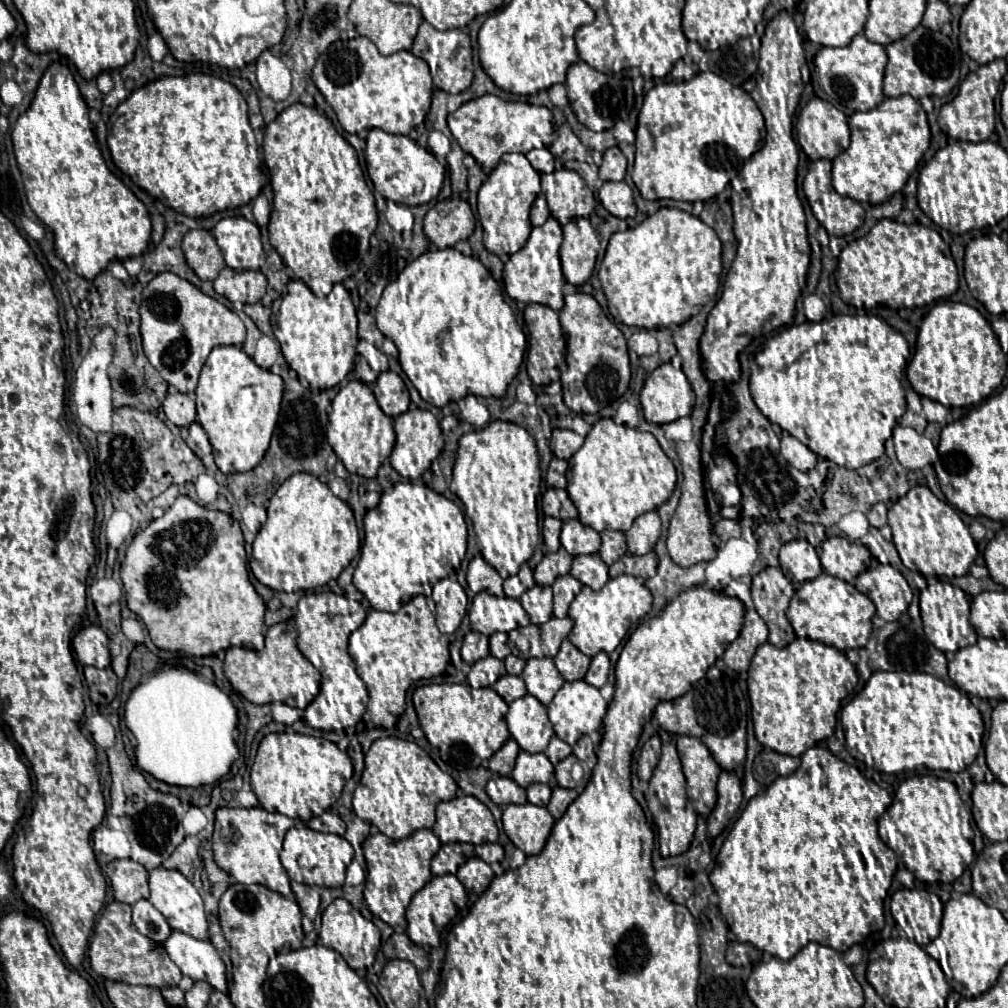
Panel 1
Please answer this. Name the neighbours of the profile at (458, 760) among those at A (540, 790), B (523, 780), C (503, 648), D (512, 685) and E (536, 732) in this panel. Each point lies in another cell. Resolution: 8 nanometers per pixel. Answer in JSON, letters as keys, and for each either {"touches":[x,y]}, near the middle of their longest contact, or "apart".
{"A":"apart","B":"apart","C":"apart","D":{"touches":[499,695]},"E":{"touches":[506,722]}}

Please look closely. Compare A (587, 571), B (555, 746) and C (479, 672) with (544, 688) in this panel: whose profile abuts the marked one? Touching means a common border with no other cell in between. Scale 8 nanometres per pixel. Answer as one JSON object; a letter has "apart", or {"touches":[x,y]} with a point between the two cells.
{"A":"apart","B":"apart","C":"apart"}

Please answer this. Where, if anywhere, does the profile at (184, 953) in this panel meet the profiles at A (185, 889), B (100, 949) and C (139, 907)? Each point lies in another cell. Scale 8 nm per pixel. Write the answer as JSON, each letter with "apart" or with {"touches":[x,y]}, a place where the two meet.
{"A":{"touches":[189,935]},"B":{"touches":[171,959]},"C":{"touches":[167,937]}}

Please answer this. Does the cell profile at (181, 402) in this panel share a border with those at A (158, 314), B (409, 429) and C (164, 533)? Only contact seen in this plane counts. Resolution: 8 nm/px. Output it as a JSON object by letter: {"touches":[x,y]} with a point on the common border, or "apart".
{"A":{"touches":[181,392]},"B":"apart","C":"apart"}

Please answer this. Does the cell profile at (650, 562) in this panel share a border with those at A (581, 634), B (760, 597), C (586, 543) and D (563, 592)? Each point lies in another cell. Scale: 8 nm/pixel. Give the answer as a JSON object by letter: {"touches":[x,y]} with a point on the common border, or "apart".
{"A":{"touches":[628,574]},"B":"apart","C":"apart","D":"apart"}

